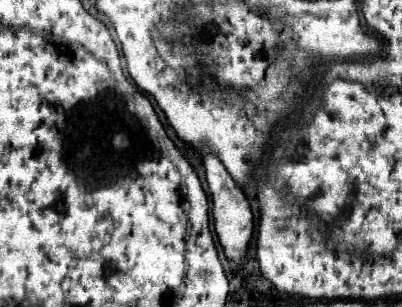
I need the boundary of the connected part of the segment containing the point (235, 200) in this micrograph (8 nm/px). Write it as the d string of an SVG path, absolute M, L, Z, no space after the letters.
M208 154L204 156L204 164L206 164L206 176L208 176L208 186L212 192L212 216L214 216L214 228L218 234L218 242L224 250L224 256L236 264L242 264L246 254L248 254L248 244L252 240L252 232L254 232L254 220L252 220L252 210L250 204L244 196L244 192L238 188L238 184L232 180L232 176L226 172L226 168L222 166L222 162Z

